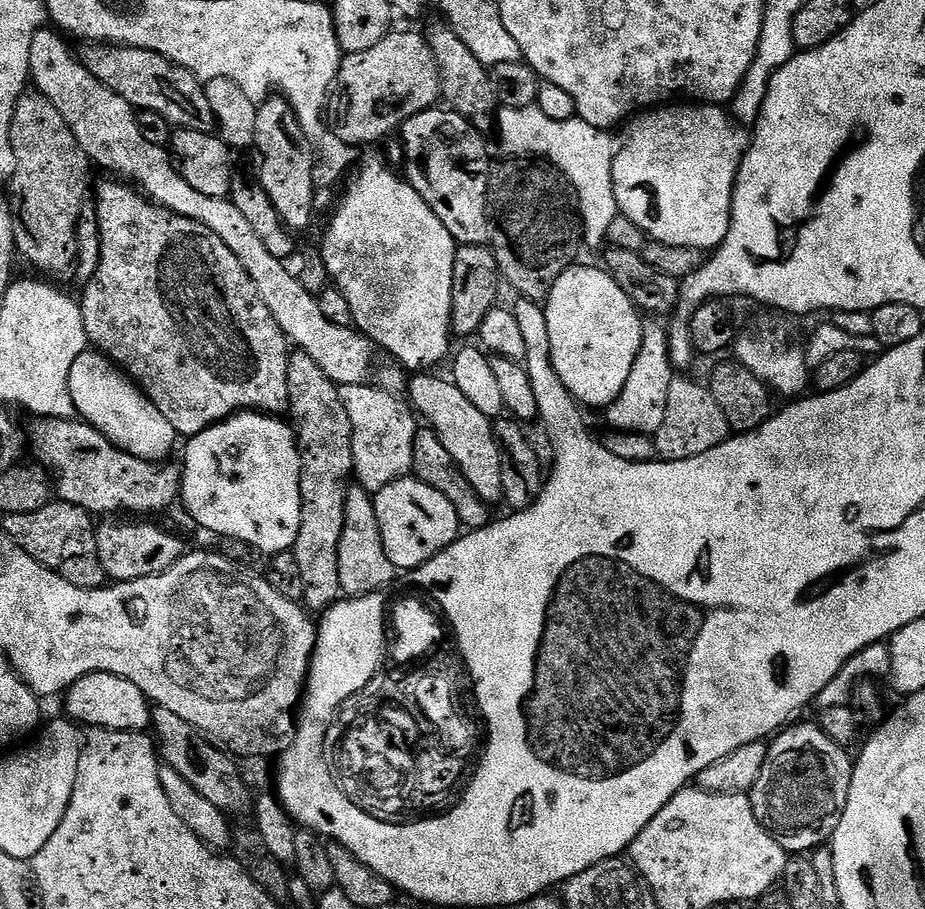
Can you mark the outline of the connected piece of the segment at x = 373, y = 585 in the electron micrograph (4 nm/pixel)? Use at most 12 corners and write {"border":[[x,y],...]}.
{"border":[[373,493],[346,494],[338,542],[345,597],[365,596],[397,579],[382,546]]}

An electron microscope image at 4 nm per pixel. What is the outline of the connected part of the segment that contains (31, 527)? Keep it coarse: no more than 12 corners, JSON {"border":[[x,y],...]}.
{"border":[[63,502],[5,515],[43,568],[103,588],[93,513]]}

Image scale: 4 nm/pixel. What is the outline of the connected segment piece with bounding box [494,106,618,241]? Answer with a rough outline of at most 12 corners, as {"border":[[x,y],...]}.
{"border":[[538,106],[495,113],[508,156],[545,156],[585,241],[618,215],[613,133]]}

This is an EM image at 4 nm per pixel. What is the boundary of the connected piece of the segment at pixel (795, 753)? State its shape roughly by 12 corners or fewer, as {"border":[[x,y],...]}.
{"border":[[815,723],[768,744],[750,799],[789,854],[827,845],[854,760]]}

